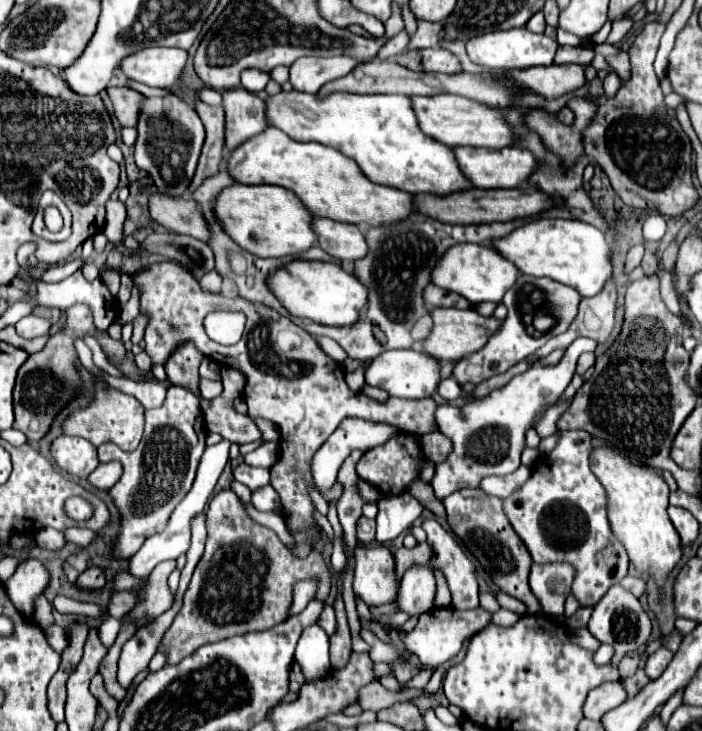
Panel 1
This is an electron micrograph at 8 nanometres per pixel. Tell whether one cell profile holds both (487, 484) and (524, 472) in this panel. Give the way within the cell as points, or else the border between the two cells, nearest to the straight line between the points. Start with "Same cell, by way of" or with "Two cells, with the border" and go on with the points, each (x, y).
Same cell, by way of (499, 489)

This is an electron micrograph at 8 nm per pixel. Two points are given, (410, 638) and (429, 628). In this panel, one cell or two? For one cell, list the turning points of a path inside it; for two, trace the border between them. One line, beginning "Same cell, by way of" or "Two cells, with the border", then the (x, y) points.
Same cell, by way of (424, 639)

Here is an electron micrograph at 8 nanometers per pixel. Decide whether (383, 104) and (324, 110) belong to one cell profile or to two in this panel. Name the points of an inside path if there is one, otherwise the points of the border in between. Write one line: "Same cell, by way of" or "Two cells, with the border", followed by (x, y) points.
Same cell, by way of (353, 106)

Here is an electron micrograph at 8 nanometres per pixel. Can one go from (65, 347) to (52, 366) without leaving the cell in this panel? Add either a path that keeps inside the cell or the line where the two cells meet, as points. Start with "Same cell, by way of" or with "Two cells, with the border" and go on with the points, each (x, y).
Same cell, by way of (57, 357)

